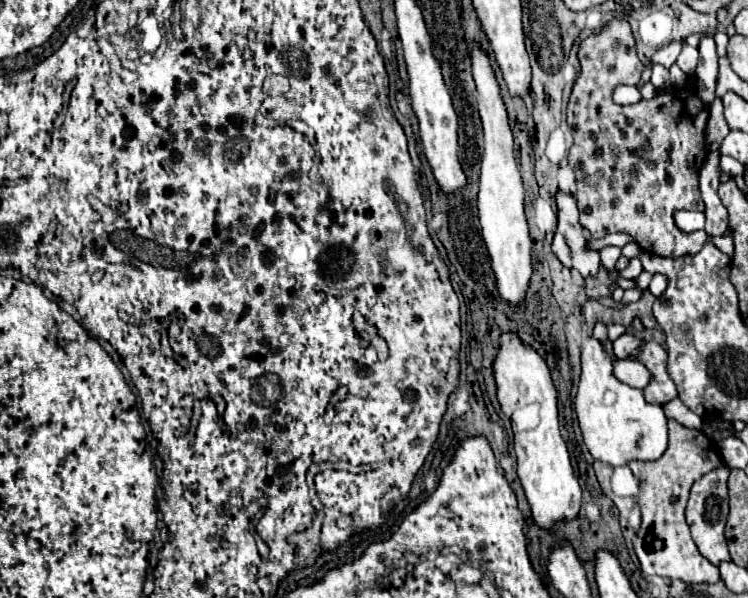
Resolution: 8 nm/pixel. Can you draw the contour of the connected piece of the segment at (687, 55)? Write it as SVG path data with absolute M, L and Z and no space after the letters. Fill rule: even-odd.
M683 44L683 50L681 50L679 58L677 58L677 66L679 66L685 74L693 74L693 72L695 72L695 66L697 66L697 60L699 60L697 48Z

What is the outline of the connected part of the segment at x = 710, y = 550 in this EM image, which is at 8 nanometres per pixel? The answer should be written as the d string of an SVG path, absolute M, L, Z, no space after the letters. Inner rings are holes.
M721 466L709 474L705 474L703 478L699 478L693 488L691 488L691 496L687 502L687 510L685 510L685 518L691 530L691 536L699 548L699 552L711 562L711 564L719 564L723 560L729 560L729 550L727 550L727 542L725 542L725 522L727 522L727 514L729 514L729 498L727 498L727 478L729 478L729 468Z

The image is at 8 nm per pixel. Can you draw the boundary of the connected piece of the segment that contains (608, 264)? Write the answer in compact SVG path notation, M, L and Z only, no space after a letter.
M609 246L609 248L603 248L599 254L601 254L601 266L603 266L609 274L613 274L613 270L615 270L615 262L617 262L619 256L621 256L621 248Z

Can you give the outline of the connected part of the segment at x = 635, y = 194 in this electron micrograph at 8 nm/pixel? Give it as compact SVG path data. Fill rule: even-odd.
M613 18L599 32L581 40L577 58L581 74L577 76L573 92L569 96L567 124L573 134L569 166L575 170L577 178L575 198L581 210L581 226L587 228L593 238L603 238L613 232L631 234L643 252L653 252L655 256L663 258L697 254L709 240L709 236L705 232L685 234L673 222L675 210L703 210L703 200L699 196L699 168L703 166L703 160L707 156L705 124L709 118L709 110L695 94L693 80L689 78L687 86L683 88L659 90L651 100L641 100L635 106L615 104L611 100L613 88L619 84L638 85L645 67L637 58L631 26L623 18Z

